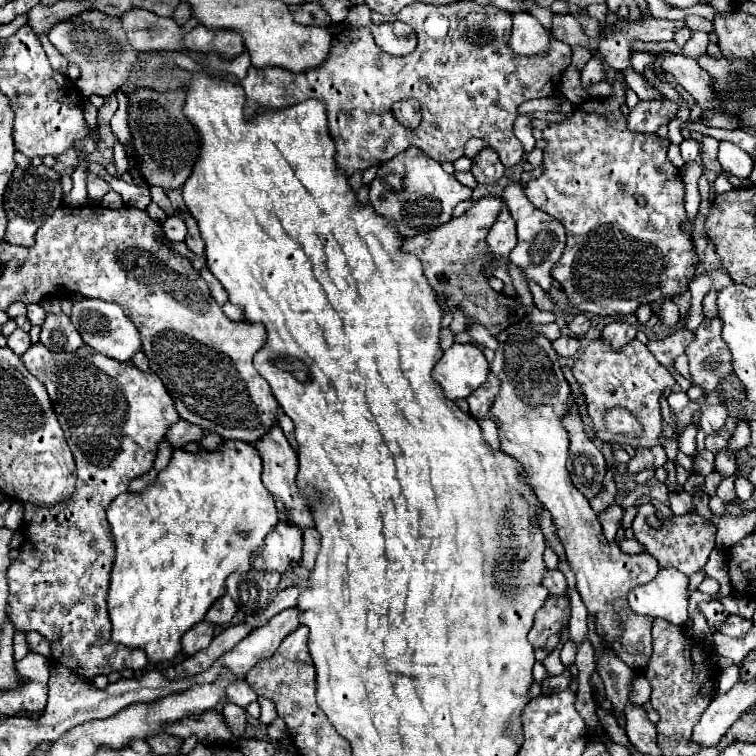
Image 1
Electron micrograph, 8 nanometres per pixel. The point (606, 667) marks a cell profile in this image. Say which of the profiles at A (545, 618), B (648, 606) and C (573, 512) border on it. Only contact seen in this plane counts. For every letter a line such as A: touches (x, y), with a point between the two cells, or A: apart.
A: apart
B: apart
C: touches (621, 659)

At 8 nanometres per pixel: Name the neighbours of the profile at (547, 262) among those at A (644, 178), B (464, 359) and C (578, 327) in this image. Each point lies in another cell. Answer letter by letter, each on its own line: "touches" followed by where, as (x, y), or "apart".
A: touches (557, 221)
B: apart
C: apart

